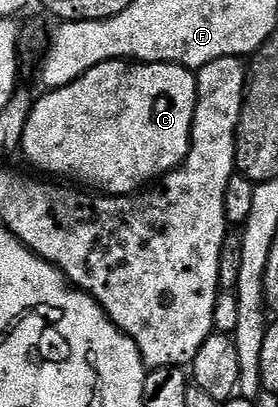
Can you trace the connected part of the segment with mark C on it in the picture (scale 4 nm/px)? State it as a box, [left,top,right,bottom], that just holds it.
[20,60,197,196]

